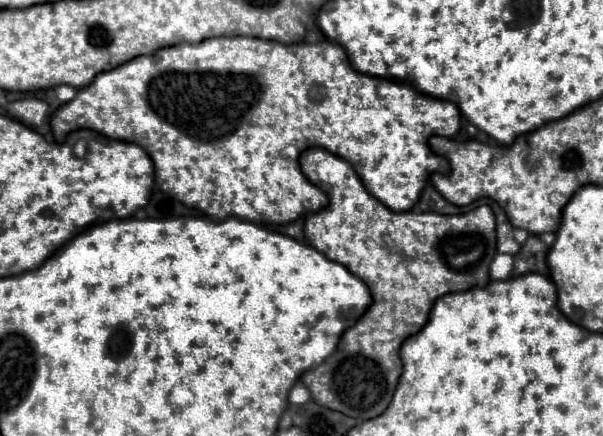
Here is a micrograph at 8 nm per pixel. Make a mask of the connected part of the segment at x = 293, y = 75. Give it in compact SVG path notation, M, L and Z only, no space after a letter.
M213 37L213 39L205 39L205 41L201 41L201 43L193 43L193 45L191 45L191 43L181 43L181 45L163 47L163 49L159 49L159 51L155 51L153 55L139 55L139 57L135 57L135 59L131 59L131 61L127 61L127 63L123 63L123 65L119 65L119 67L111 69L111 71L103 71L103 73L99 73L99 75L97 75L97 77L95 77L95 79L93 79L87 87L77 89L75 99L71 99L69 103L61 105L61 107L53 113L53 117L51 117L51 131L53 131L53 137L55 137L55 141L57 141L57 143L63 143L63 141L65 141L65 137L67 137L67 133L71 133L71 131L75 131L75 129L93 129L93 131L99 131L99 133L103 133L103 135L107 135L107 137L111 137L111 139L131 141L131 143L141 145L141 147L149 153L149 157L151 157L151 161L153 161L153 167L155 167L155 183L157 183L157 187L159 187L163 193L167 193L169 197L173 197L173 199L177 199L177 201L185 203L187 207L195 207L195 209L203 211L207 217L211 215L213 219L225 219L225 217L229 217L229 215L235 215L235 217L245 219L245 221L251 221L251 223L289 223L289 221L295 221L295 219L297 219L297 217L301 217L301 215L315 213L315 211L323 209L323 207L329 203L327 194L319 187L309 185L313 183L311 183L301 171L299 161L297 161L301 151L305 151L305 149L309 149L309 147L323 147L323 149L327 149L327 151L331 151L331 153L335 153L335 155L339 155L339 157L347 159L347 161L355 167L357 175L361 177L363 185L367 187L367 191L369 191L371 195L375 195L375 197L377 197L383 205L387 205L387 207L389 207L389 209L393 209L393 211L407 211L407 209L411 209L411 207L419 201L419 195L421 195L421 191L423 191L423 187L425 187L427 179L431 177L431 173L435 173L435 171L437 171L437 173L449 173L449 167L447 167L445 157L441 157L441 155L433 153L433 151L429 149L427 139L429 139L431 135L437 135L437 131L439 131L439 135L443 135L443 137L453 137L453 135L457 135L457 131L459 131L459 117L461 117L461 113L459 113L459 109L457 109L451 101L445 101L445 99L435 99L435 97L423 95L423 93L419 93L417 89L413 89L413 85L393 83L391 79L369 77L369 75L363 75L363 73L355 71L355 69L349 65L347 53L345 53L345 51L341 49L341 45L337 45L335 41L319 41L319 43L293 43L293 45L289 47L289 45L283 45L283 43L277 43L277 41L265 41L265 39L257 39L257 37Z

